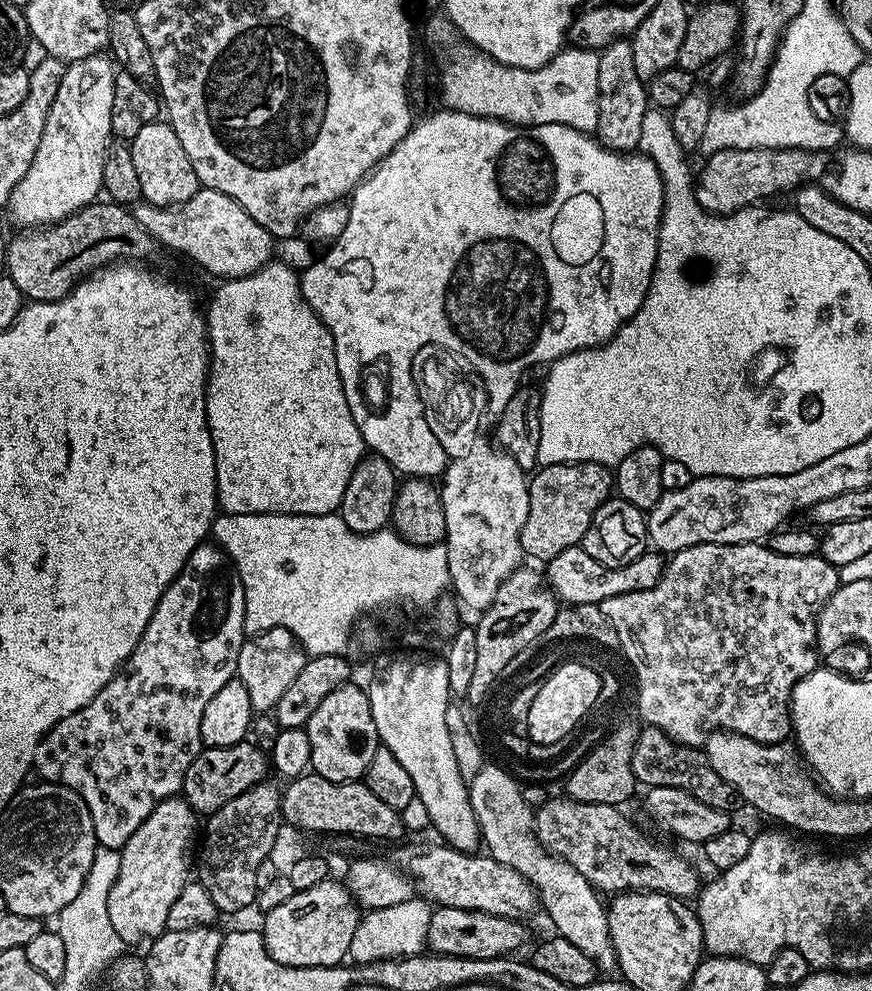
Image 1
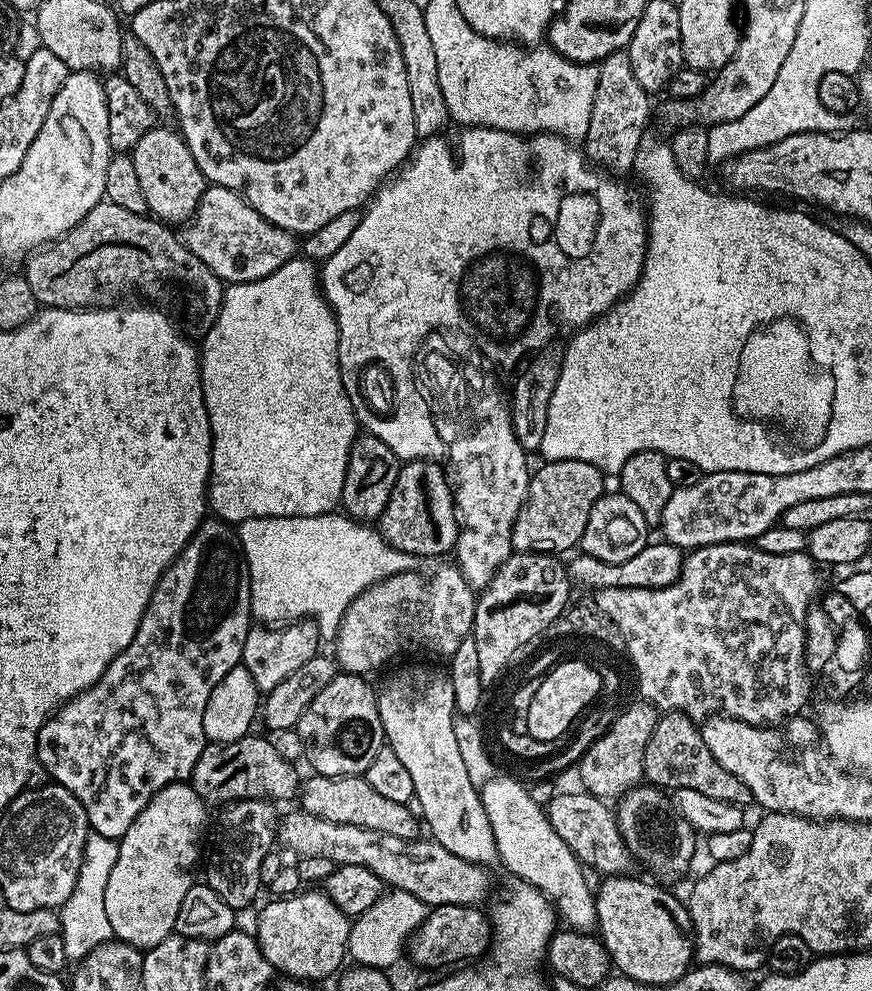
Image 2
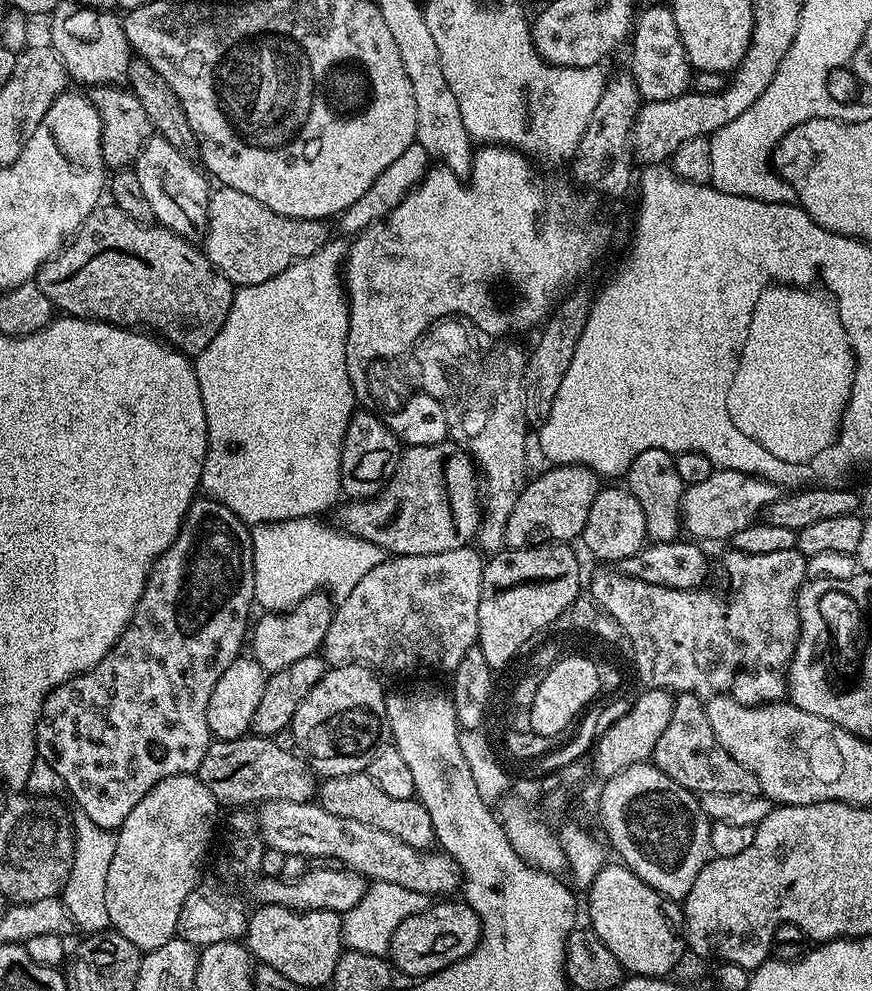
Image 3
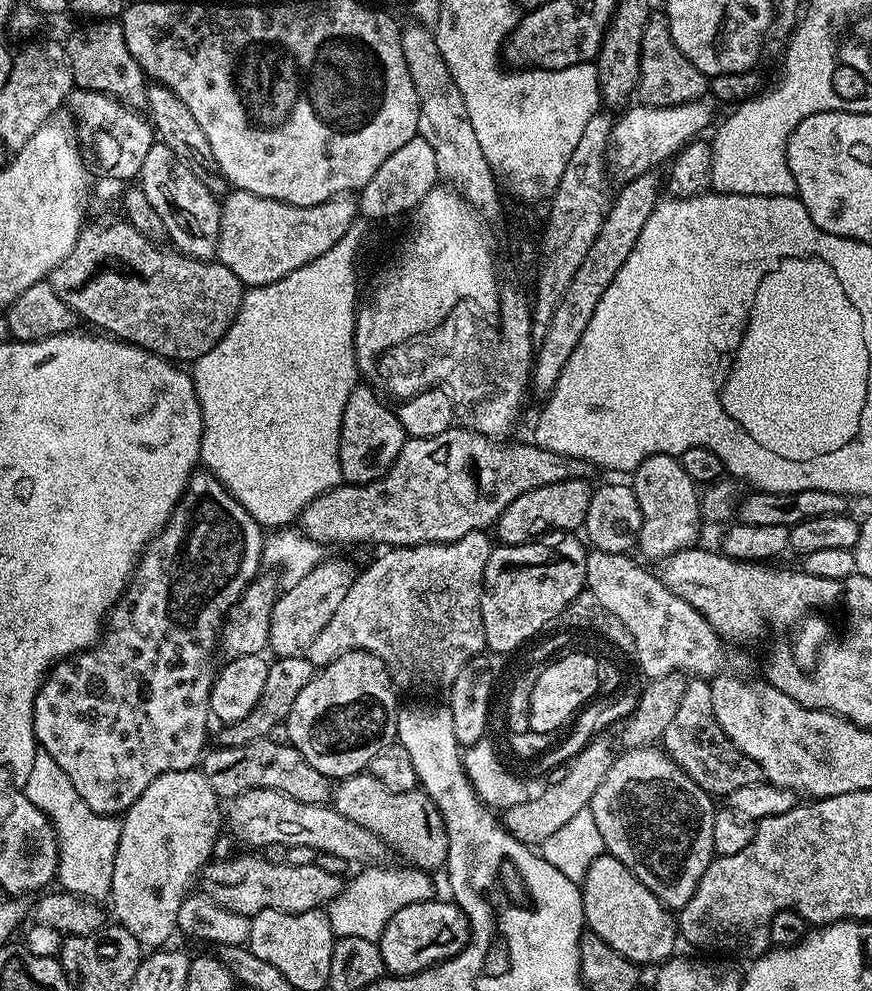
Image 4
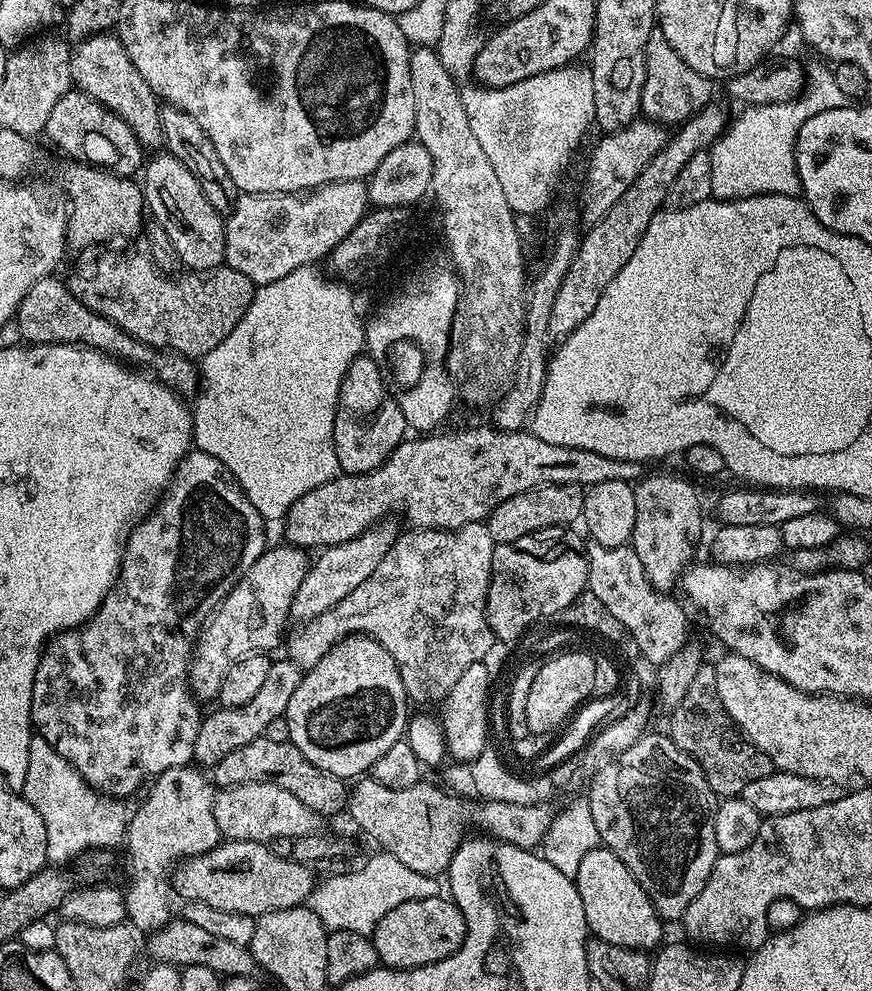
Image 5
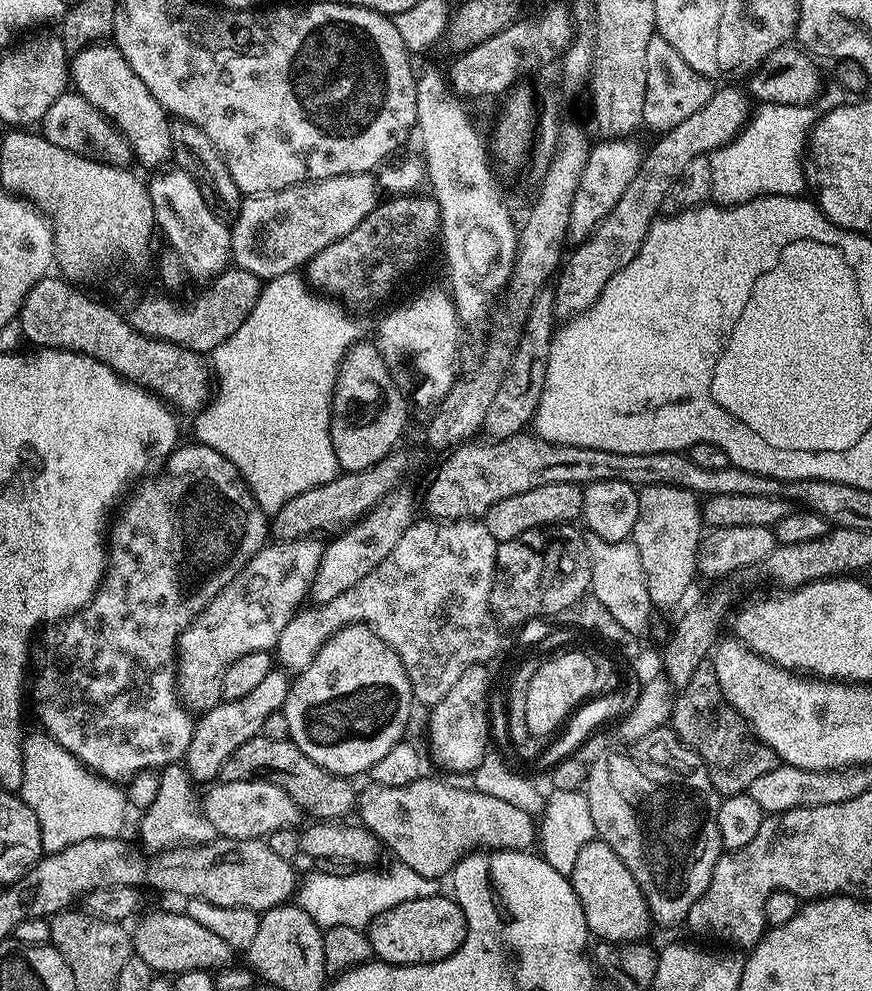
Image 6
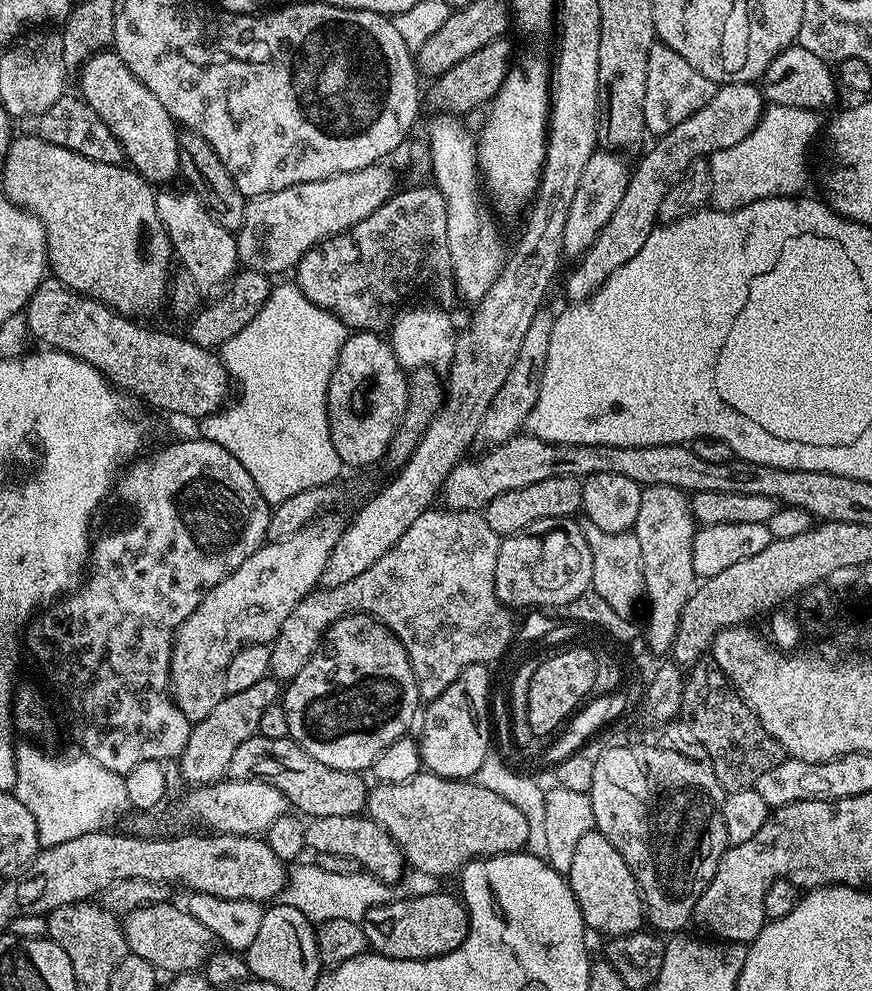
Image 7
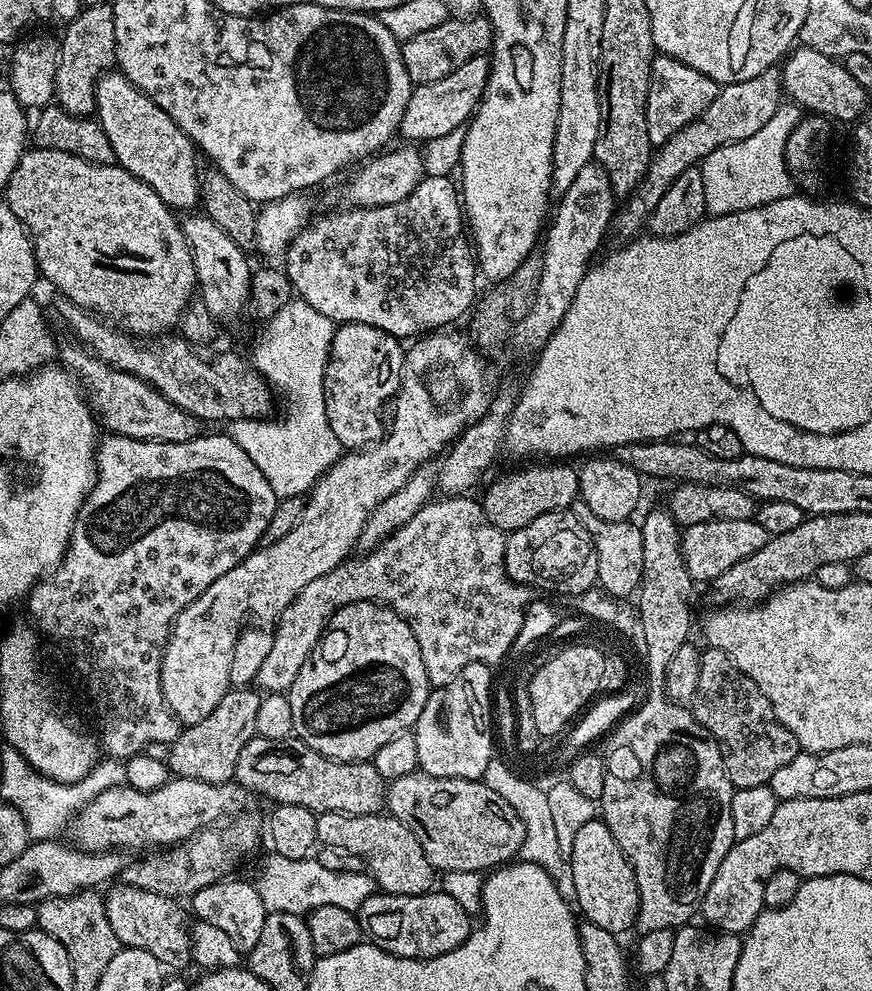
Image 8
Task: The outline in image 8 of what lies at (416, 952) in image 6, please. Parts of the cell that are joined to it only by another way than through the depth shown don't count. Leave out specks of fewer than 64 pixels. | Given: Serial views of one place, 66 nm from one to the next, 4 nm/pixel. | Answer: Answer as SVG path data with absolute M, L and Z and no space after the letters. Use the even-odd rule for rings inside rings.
M442 890L425 892L423 896L395 896L389 892L373 891L372 896L366 898L366 902L362 902L358 909L358 919L361 933L371 943L377 944L383 952L400 956L404 960L432 960L435 956L446 954L462 946L474 927L469 912L462 910L462 906L458 906L458 902L454 902L454 898Z

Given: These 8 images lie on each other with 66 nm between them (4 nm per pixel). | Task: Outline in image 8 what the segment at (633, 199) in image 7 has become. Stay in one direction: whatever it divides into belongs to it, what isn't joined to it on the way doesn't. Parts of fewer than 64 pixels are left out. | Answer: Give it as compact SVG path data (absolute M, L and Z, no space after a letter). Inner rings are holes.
M776 70L763 72L754 78L746 78L746 82L723 85L710 102L710 106L706 106L706 110L702 110L698 118L682 126L682 130L678 130L665 144L659 145L658 150L653 151L648 173L641 180L639 188L625 199L628 200L625 204L623 201L619 205L615 213L614 232L620 236L628 236L627 238L635 237L647 225L654 206L658 206L658 198L666 194L666 190L674 182L674 178L678 178L678 174L699 165L700 161L714 150L727 144L737 144L742 142L742 138L758 134L758 130L762 130L762 126L766 126L766 122L774 118L781 103L782 76Z

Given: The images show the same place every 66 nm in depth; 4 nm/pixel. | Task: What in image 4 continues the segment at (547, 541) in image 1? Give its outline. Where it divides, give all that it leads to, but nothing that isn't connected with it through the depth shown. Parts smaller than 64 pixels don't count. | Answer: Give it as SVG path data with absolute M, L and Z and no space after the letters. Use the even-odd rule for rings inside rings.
M563 480L550 486L542 486L514 498L506 510L497 518L494 536L500 544L526 544L537 538L543 538L550 532L571 533L583 525L586 510L590 506L593 489L588 488L589 481Z

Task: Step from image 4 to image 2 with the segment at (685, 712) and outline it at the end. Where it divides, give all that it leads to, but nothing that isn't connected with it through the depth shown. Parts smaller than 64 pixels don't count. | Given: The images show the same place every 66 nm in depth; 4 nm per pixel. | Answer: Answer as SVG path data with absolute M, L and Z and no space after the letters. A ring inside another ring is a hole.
M664 712L657 719L654 734L650 734L650 742L646 742L644 780L661 790L685 788L698 790L698 794L707 794L710 798L718 798L718 802L741 806L753 803L746 782L734 778L730 770L722 770L722 766L718 766L718 758L714 758L706 742L702 742L699 727L679 712Z

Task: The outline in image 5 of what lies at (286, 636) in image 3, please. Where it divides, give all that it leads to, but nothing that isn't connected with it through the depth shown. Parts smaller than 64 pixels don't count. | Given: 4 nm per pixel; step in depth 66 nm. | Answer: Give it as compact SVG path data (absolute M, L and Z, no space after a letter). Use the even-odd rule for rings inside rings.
M388 526L371 528L358 538L350 538L350 542L325 547L319 553L321 556L311 561L306 578L302 578L302 586L298 586L288 610L289 617L293 621L300 620L299 622L318 618L318 614L326 614L326 610L338 606L338 602L342 602L342 598L346 598L346 594L350 594L354 586L366 582L366 578L374 574L378 562L382 562L382 558L386 558L392 548L394 532L384 527Z

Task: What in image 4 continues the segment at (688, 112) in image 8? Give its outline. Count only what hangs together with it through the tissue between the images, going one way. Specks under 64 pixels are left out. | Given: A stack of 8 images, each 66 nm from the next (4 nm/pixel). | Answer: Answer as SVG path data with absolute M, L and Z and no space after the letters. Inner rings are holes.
M653 15L646 30L642 30L640 43L640 83L638 85L639 103L649 104L655 108L662 106L682 106L686 102L703 100L709 95L710 80L704 75L674 42L670 26L663 15Z

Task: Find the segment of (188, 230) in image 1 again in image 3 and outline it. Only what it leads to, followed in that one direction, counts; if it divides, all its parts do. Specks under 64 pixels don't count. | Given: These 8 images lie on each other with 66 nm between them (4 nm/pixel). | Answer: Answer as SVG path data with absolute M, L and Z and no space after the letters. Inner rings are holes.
M220 186L208 198L208 230L202 237L202 251L234 286L257 284L274 278L274 274L282 274L282 270L327 244L328 226L322 220L299 220L274 214L274 210L262 206L258 198Z

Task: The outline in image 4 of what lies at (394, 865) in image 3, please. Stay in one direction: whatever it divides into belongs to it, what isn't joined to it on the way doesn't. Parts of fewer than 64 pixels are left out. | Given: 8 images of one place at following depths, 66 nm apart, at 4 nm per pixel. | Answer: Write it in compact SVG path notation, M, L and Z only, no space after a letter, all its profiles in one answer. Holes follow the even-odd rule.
M255 788L242 794L231 797L232 804L226 808L226 828L233 832L244 844L253 844L253 849L262 850L266 846L281 844L288 849L294 846L310 846L317 853L325 852L334 854L338 858L346 858L349 865L352 866L376 866L381 863L380 860L386 853L386 845L378 838L378 834L370 834L366 826L358 826L358 822L350 822L334 806L328 804L307 804L298 802L286 794L282 794L273 788Z

